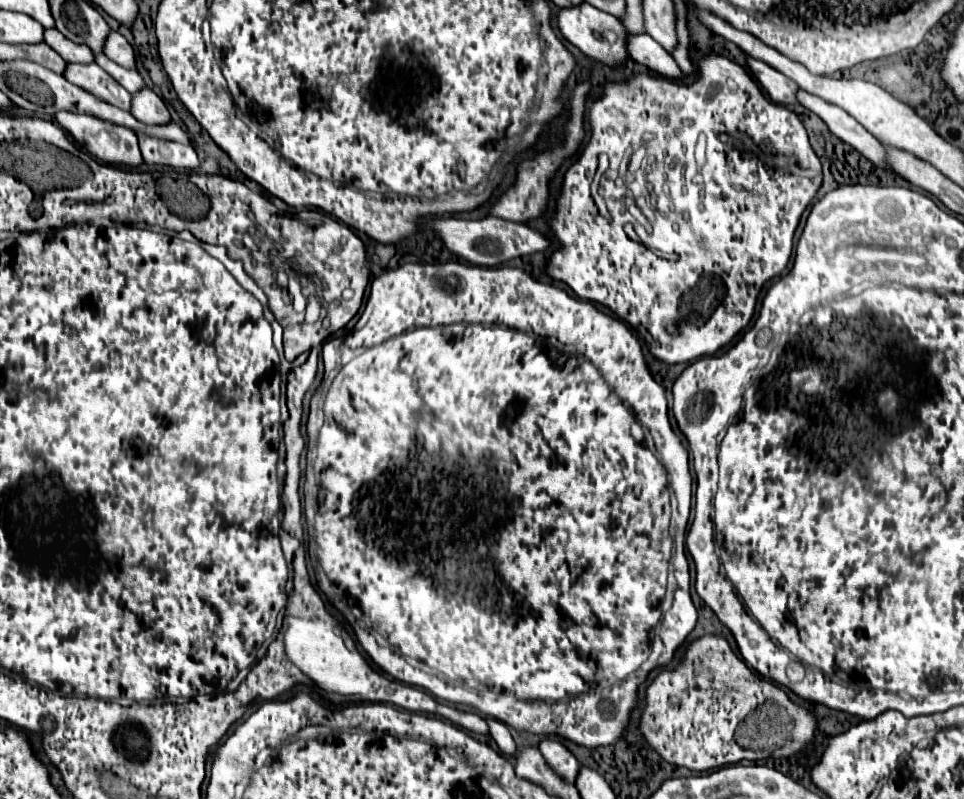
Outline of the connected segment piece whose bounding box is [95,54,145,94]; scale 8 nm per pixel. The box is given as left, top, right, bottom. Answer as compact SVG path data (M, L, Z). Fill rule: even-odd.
M101 54L101 56L95 56L95 62L97 62L107 74L111 74L127 92L133 94L133 90L143 90L143 88L145 88L145 82L143 82L143 78L141 78L141 74L139 74L137 70L127 70L127 68L123 68L123 66L115 64L113 60L105 58L103 54Z

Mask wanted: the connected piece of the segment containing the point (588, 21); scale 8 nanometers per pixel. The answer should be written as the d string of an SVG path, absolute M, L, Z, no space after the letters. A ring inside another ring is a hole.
M587 2L581 6L575 6L575 8L559 10L559 28L561 28L561 34L573 46L577 46L583 54L587 54L589 58L593 58L601 64L607 64L611 68L619 68L629 58L629 52L625 50L625 34L629 34L629 32L623 26L623 22L611 14L605 14L597 8L593 8Z

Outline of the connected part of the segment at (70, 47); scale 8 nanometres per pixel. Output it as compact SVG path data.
M45 30L45 42L57 54L61 54L61 58L65 58L65 62L77 62L77 64L91 64L93 62L93 54L91 54L89 46L75 44L75 42L67 40L59 30Z

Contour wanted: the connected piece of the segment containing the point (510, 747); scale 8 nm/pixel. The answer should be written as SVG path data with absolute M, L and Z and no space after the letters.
M487 718L487 724L489 724L489 732L491 732L493 740L497 742L499 750L501 750L505 756L513 756L517 748L515 748L515 742L513 742L513 738L511 738L509 728L507 728L503 722L493 720L493 718Z

